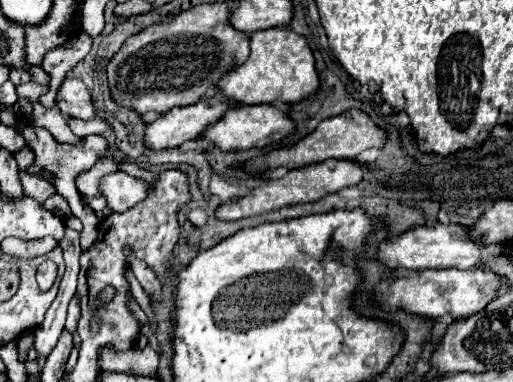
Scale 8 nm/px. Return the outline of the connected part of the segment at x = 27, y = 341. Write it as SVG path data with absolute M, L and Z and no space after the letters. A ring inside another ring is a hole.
M25 335L18 339L17 345L19 349L19 360L22 363L27 361L27 352L34 344L34 335Z

